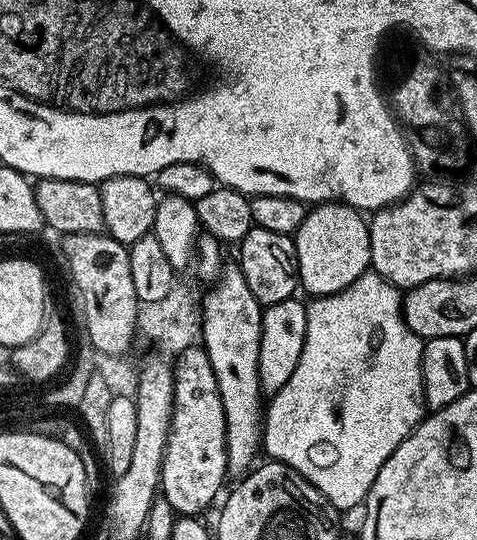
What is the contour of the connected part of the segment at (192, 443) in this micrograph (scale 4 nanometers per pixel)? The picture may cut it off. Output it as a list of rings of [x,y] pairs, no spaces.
[[[193,345],[185,349],[184,352],[177,354],[174,359],[174,368],[172,371],[174,377],[174,401],[172,402],[172,420],[170,421],[170,429],[168,430],[168,440],[166,441],[166,449],[164,450],[164,460],[162,461],[162,473],[160,474],[160,491],[163,497],[172,506],[177,516],[190,515],[199,516],[200,511],[204,511],[216,499],[216,494],[220,491],[224,479],[229,478],[228,458],[226,457],[226,413],[222,409],[222,397],[218,391],[218,381],[214,375],[214,365],[210,365],[210,357],[204,351],[203,346]]]

